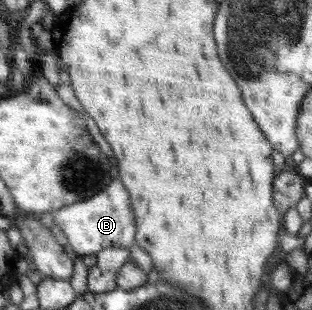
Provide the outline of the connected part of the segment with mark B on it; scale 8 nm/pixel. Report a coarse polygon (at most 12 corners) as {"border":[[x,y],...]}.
{"border":[[105,190],[53,212],[79,255],[136,243],[129,193]]}

